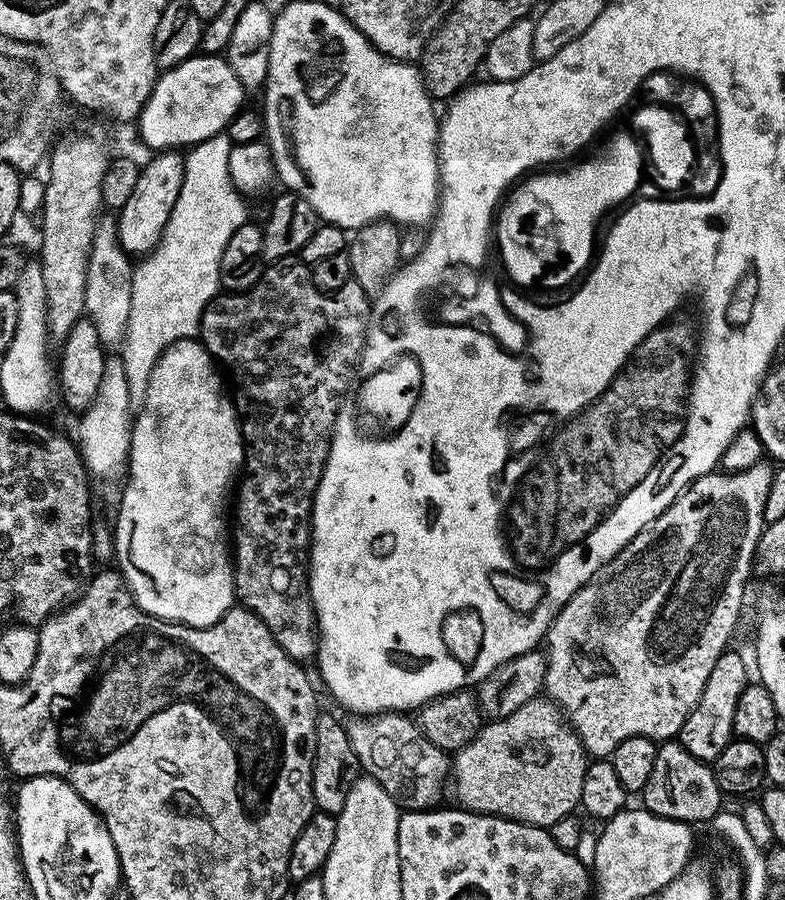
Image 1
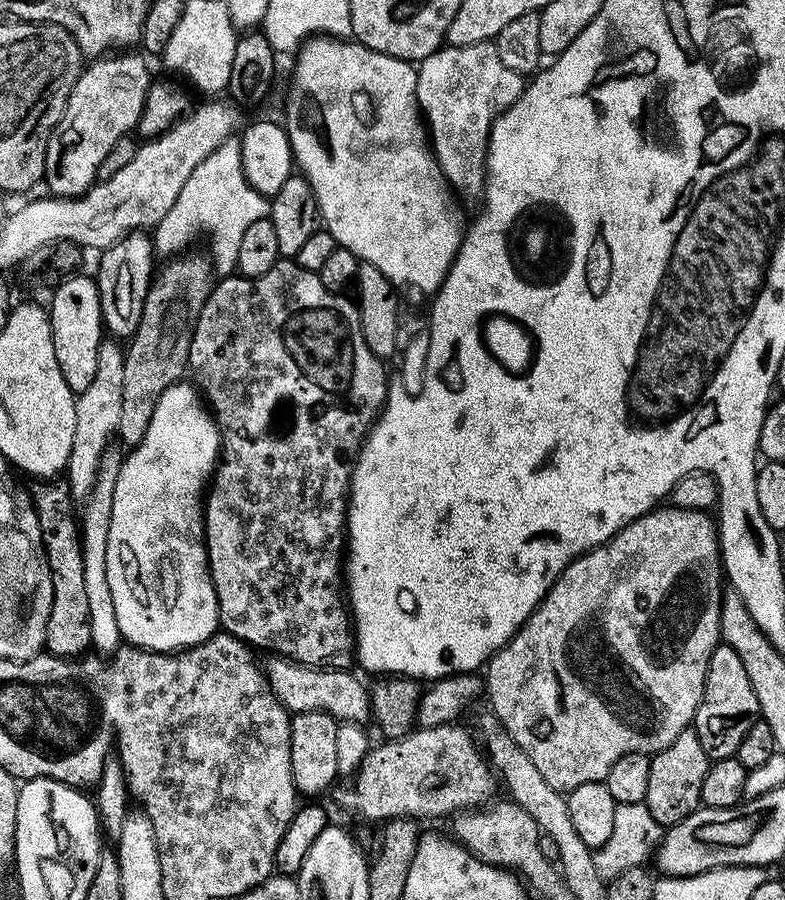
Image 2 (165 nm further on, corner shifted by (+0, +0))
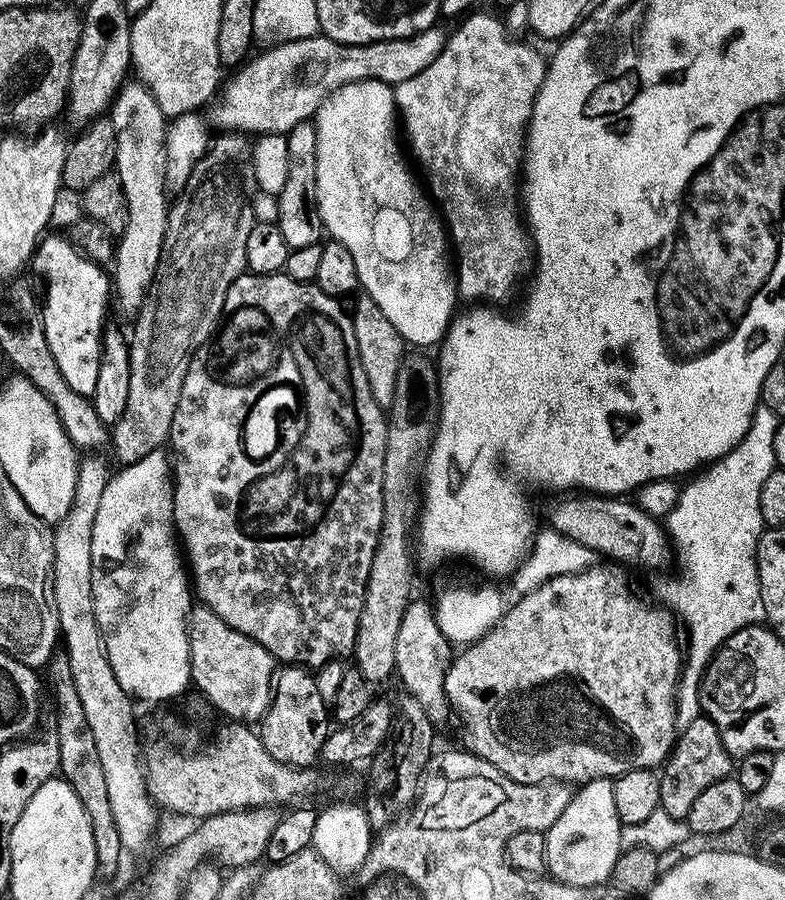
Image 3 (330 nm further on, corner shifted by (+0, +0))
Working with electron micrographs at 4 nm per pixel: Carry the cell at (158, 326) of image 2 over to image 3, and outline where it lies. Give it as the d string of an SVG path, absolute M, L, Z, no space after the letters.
M134 378L134 382L130 382L129 384L129 394L127 395L126 408L122 412L122 416L118 418L115 424L111 425L110 428L110 449L112 448L112 452L114 455L120 459L119 463L121 465L125 464L133 464L134 462L142 462L142 458L146 458L146 454L150 454L151 452L161 451L168 444L168 435L172 432L172 423L174 422L174 410L178 406L178 398L182 394L182 382L184 380L166 380L164 384L160 384L160 386L144 386L142 382L140 384L136 384L136 378Z

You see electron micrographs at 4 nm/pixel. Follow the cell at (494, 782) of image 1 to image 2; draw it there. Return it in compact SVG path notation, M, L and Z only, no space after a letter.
M453 723L439 724L436 728L420 726L409 732L403 740L387 739L378 746L373 745L363 756L358 771L353 775L352 786L339 783L333 787L330 796L333 796L340 807L368 820L392 820L395 816L448 818L464 809L475 809L478 804L476 795L484 796L488 792L488 784L484 779L490 773L490 768L481 749L476 749L471 734L458 726Z

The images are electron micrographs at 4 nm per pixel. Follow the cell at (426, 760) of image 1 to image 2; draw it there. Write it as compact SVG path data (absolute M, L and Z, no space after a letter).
M277 655L264 664L265 675L272 692L292 714L297 712L329 712L337 721L364 722L369 719L369 689L351 671L334 668L315 668L312 665Z

